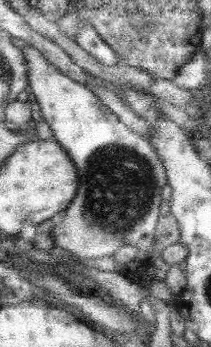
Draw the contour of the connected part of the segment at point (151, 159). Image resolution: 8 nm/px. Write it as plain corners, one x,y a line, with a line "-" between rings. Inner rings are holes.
32,46
26,47
24,51
27,61
29,61
30,91
33,93
37,101
35,106
39,107
42,111
42,117
52,131
52,139
58,141
63,146
63,149
66,149
70,158
75,162
80,177
79,190
75,199
71,202
71,205
57,217
55,227
50,233
53,242
55,243
55,247
60,247
73,253
78,259
98,259
99,257
113,256
119,248
122,248
127,244
139,246
142,250
152,252
152,249
154,248
154,239
158,229
158,221
163,216
161,210
163,189
169,185
169,182
167,181
168,175
166,172
166,165
163,165
162,158
159,157
158,150
154,148
153,142
149,137
137,134
130,128
130,126
125,125
121,118
106,106
105,102
102,101
102,98
100,98
94,90
89,89
87,86
83,85
82,82
75,81
74,78
63,73
58,67
51,65
51,62
47,61
47,58
41,53
41,51
38,51

